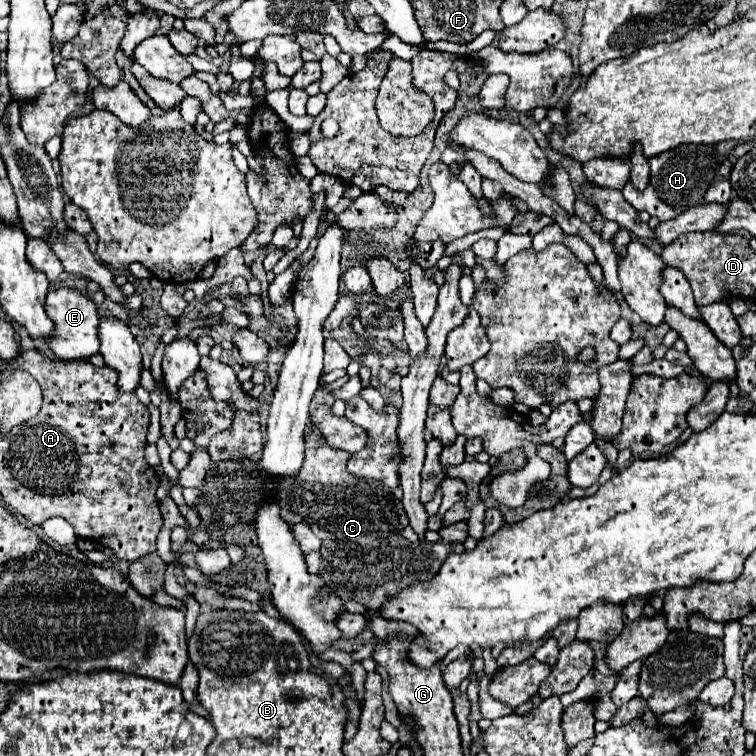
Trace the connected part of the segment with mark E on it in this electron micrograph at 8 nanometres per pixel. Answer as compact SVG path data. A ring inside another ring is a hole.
M58 288L50 290L46 298L46 312L54 322L54 334L46 342L52 352L62 360L88 360L90 356L98 354L100 338L98 338L98 326L100 326L100 314L96 302L76 290L76 288Z

